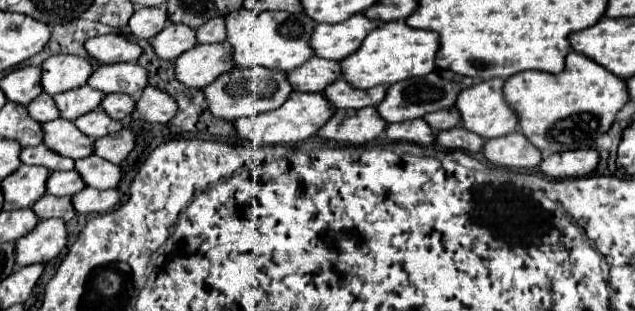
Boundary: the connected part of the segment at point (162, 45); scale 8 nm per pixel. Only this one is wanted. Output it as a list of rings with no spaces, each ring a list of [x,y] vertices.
[[[169,23],[157,37],[153,37],[151,47],[157,57],[165,61],[177,59],[181,53],[195,45],[195,31],[181,23]]]

